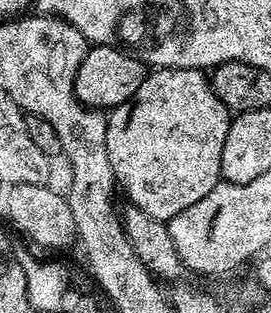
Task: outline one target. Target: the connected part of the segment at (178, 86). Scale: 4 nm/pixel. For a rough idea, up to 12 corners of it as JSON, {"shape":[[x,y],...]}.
{"shape":[[150,70],[107,118],[116,186],[174,219],[222,182],[204,70]]}

